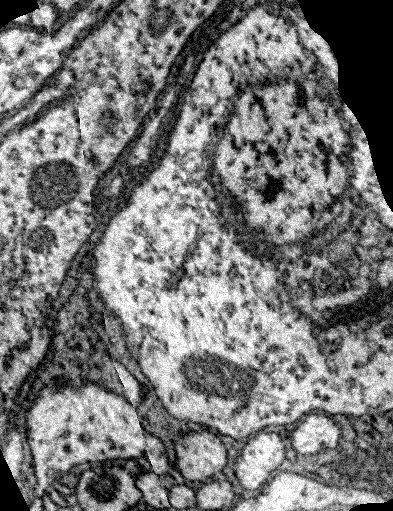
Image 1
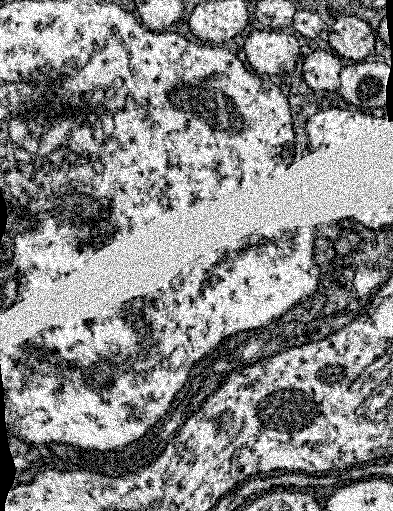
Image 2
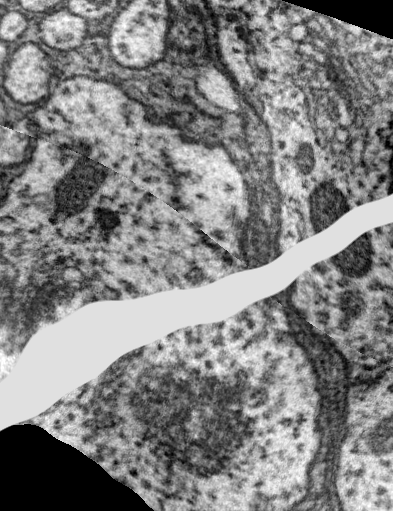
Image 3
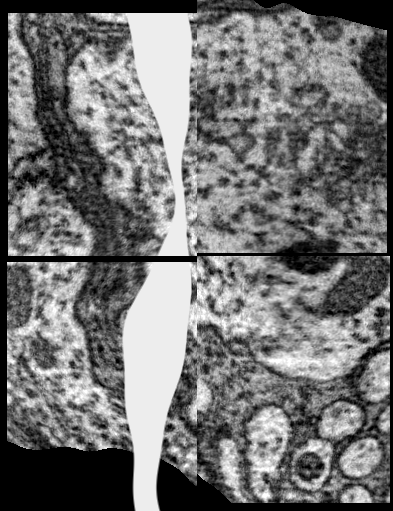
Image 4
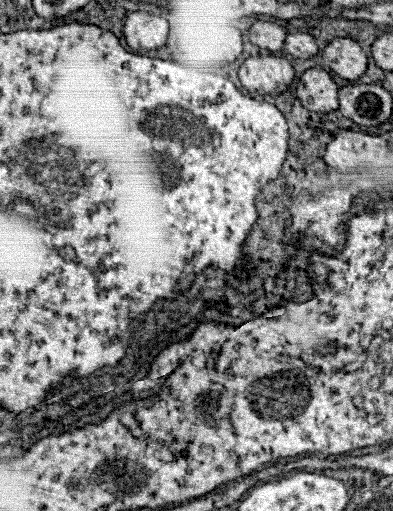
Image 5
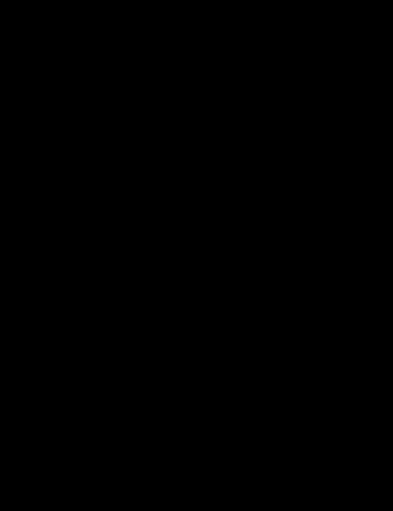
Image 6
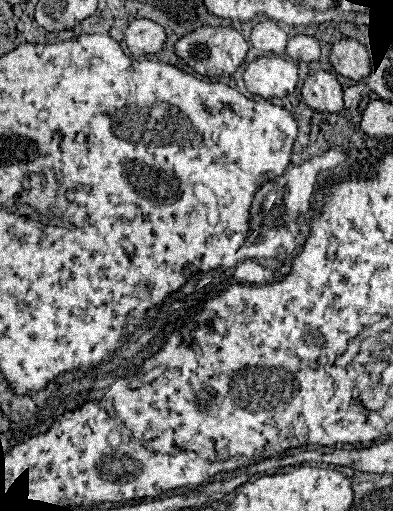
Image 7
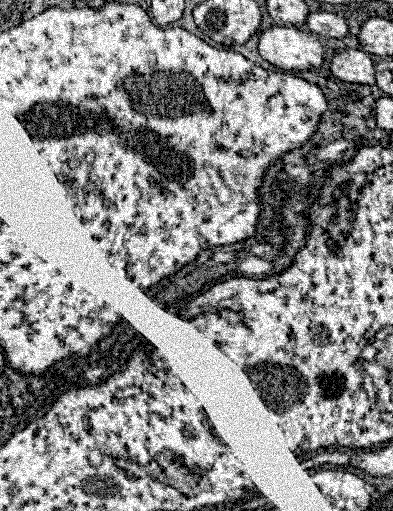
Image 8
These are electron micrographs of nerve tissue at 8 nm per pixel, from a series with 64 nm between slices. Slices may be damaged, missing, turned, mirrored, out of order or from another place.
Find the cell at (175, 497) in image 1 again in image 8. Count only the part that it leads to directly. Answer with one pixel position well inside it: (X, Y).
(325, 24)

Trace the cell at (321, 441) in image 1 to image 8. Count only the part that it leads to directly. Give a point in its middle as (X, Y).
(169, 5)

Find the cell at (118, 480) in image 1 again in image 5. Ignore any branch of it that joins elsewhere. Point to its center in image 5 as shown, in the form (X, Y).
(365, 104)

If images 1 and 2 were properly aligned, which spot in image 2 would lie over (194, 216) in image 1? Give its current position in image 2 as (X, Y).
(194, 301)

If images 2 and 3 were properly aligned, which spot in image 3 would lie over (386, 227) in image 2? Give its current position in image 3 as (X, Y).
(176, 45)

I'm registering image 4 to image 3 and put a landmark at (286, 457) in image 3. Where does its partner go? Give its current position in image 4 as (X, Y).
(89, 98)

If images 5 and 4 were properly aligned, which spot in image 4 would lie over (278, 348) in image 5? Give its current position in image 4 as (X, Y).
(53, 302)

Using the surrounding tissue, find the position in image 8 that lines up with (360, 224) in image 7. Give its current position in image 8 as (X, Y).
(373, 216)

